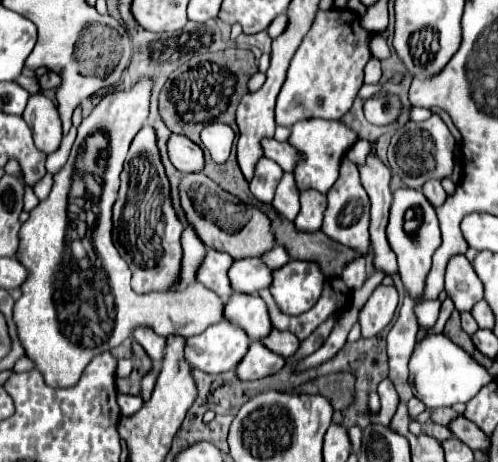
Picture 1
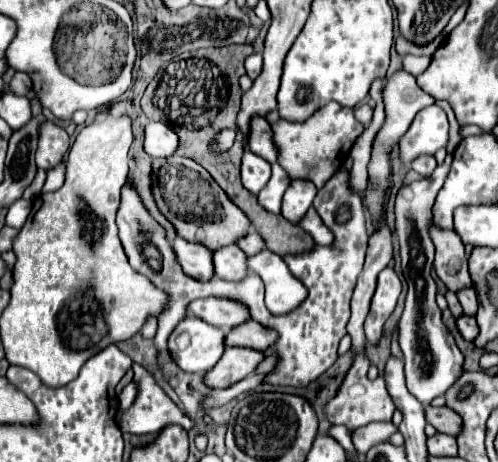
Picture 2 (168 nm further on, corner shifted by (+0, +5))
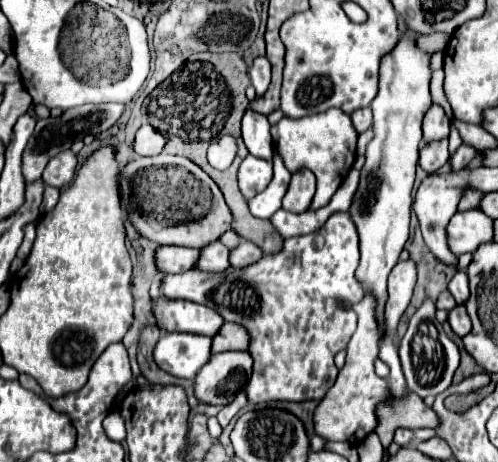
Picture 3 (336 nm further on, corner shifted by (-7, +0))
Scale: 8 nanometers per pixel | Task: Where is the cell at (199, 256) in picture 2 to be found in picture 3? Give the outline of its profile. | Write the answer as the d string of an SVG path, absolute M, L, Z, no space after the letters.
M160 247L156 251L158 257L158 269L164 273L184 273L190 269L196 269L196 263L200 259L198 249L188 249L188 247Z

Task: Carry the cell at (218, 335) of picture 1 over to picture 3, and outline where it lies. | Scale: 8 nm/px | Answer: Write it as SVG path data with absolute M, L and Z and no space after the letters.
M164 333L154 349L154 361L174 377L194 379L212 357L212 337L196 333Z

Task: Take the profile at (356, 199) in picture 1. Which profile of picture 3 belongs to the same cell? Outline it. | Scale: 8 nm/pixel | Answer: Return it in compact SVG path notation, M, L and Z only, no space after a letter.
M334 213L320 231L286 239L280 253L266 255L264 261L258 261L248 269L230 269L228 273L208 273L198 269L180 274L162 273L160 289L162 297L206 305L210 309L216 309L226 321L240 323L248 329L248 333L252 333L252 345L248 349L254 359L254 373L248 383L250 403L264 403L274 399L322 399L338 377L334 357L338 351L346 349L356 329L356 313L344 305L356 305L362 299L362 283L356 279L356 269L360 263L358 245L358 231L350 213Z

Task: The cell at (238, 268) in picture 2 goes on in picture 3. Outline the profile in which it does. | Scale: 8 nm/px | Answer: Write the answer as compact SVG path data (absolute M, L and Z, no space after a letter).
M220 241L216 245L208 245L208 249L202 249L200 265L198 269L208 273L224 273L230 269L230 249L224 247Z

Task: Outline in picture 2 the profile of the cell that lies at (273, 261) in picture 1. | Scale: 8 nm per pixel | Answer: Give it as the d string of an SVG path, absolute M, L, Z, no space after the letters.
M249 230L249 232L245 234L245 238L237 240L237 246L239 246L247 256L253 256L253 254L257 254L257 252L263 250L265 242L263 242L263 238L261 238L255 230Z

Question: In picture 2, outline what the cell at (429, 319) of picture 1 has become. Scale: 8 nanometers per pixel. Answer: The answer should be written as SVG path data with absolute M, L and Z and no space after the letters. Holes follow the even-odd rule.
M447 154L445 162L439 164L433 172L433 176L423 178L419 182L411 182L403 186L397 194L395 200L395 216L397 216L397 236L401 244L401 266L403 266L403 276L407 280L409 292L405 300L405 310L399 320L399 346L403 352L403 362L405 362L405 380L407 380L407 390L423 404L431 404L433 398L443 396L445 390L461 376L463 372L463 354L459 352L453 336L445 328L441 320L441 310L435 304L435 280L431 278L431 268L433 268L433 242L429 238L429 222L431 222L431 208L435 202L437 192L441 190L449 168L451 168L453 156ZM421 354L421 362L415 362L415 356Z

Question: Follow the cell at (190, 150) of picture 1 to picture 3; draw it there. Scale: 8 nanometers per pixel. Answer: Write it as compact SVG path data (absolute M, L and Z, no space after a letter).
M142 125L136 133L136 141L134 141L134 151L140 157L154 157L160 155L164 149L166 139L152 127L152 125Z

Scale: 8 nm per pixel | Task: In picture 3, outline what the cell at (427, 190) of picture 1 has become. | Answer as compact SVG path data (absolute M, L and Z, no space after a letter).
M448 139L436 143L436 145L422 145L420 147L420 161L418 165L428 173L436 173L444 163L448 163Z

